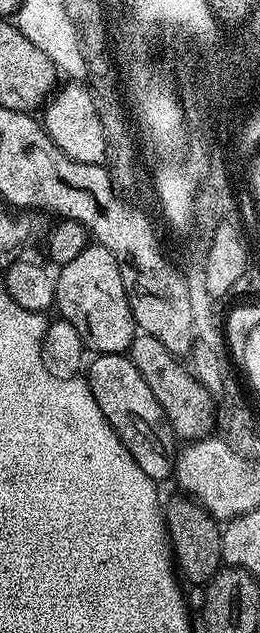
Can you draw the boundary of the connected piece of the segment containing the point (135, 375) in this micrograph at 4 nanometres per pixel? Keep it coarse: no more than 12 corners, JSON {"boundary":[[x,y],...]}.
{"boundary":[[98,354],[87,381],[135,464],[173,478],[175,435],[125,354]]}

